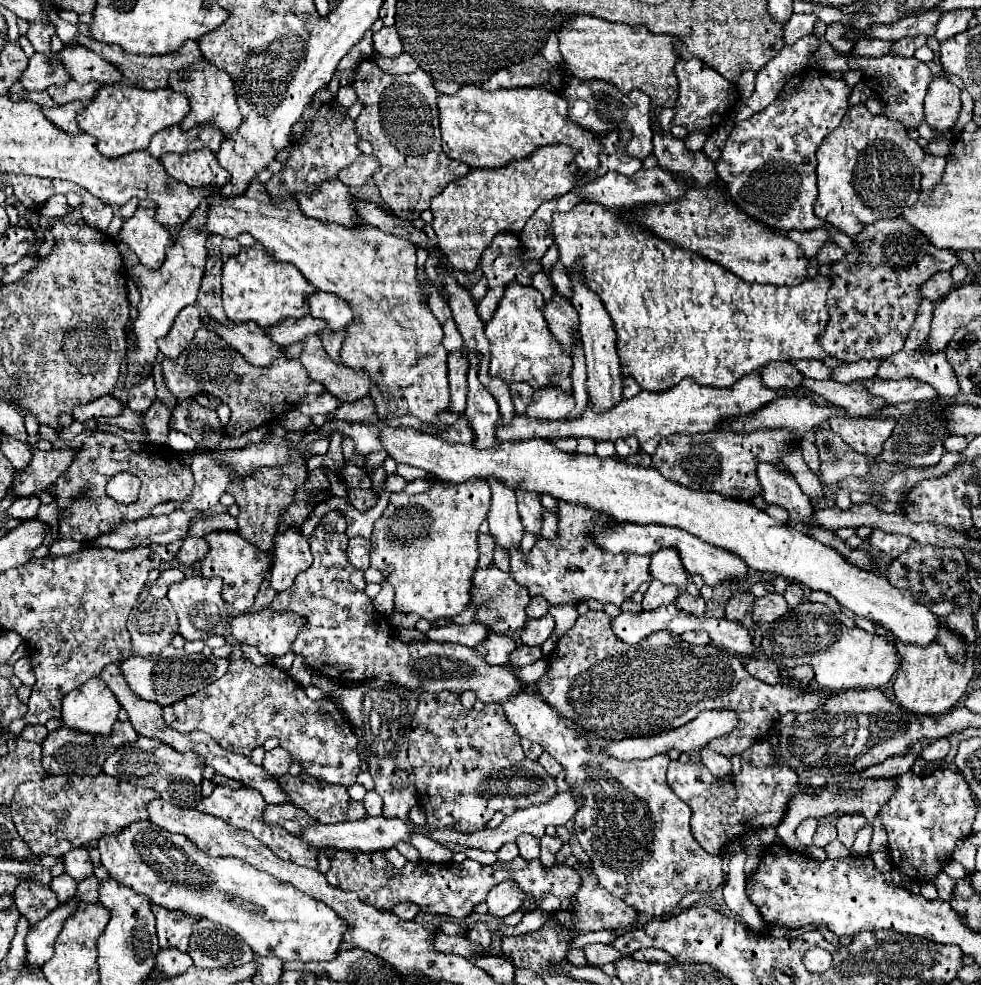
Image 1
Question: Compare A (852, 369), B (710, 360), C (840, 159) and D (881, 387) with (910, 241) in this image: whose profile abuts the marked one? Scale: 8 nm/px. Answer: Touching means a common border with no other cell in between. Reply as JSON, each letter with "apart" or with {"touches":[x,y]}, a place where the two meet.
{"A":{"touches":[864,358]},"B":{"touches":[828,319]},"C":{"touches":[876,221]},"D":"apart"}

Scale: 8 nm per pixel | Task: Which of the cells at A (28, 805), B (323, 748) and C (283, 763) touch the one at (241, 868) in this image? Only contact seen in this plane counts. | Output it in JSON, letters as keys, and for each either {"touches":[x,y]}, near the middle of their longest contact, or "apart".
{"A":{"touches":[123,829]},"B":"apart","C":"apart"}

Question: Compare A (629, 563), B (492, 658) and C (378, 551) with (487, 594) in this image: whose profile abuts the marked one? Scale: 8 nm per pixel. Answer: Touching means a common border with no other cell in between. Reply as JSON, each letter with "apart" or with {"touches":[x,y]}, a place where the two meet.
{"A":{"touches":[520,584]},"B":{"touches":[500,633]},"C":{"touches":[470,587]}}

